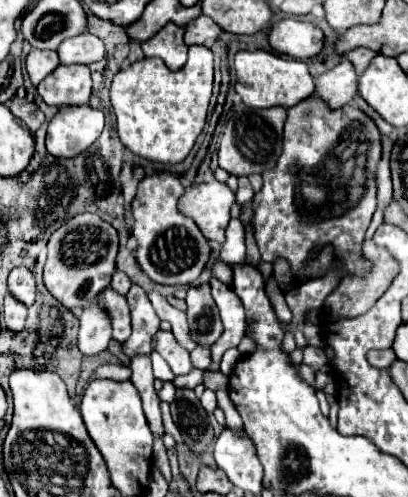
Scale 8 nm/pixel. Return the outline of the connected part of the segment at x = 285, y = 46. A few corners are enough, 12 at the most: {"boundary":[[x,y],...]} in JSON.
{"boundary":[[292,18],[268,38],[276,52],[314,58],[324,48],[318,26]]}

